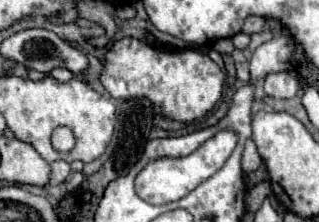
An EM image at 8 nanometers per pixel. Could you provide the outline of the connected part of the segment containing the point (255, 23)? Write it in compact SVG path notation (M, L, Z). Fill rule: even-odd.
M248 17L248 19L244 21L242 31L248 33L248 35L254 35L254 33L264 31L264 25L266 25L266 19L264 19L264 17Z

